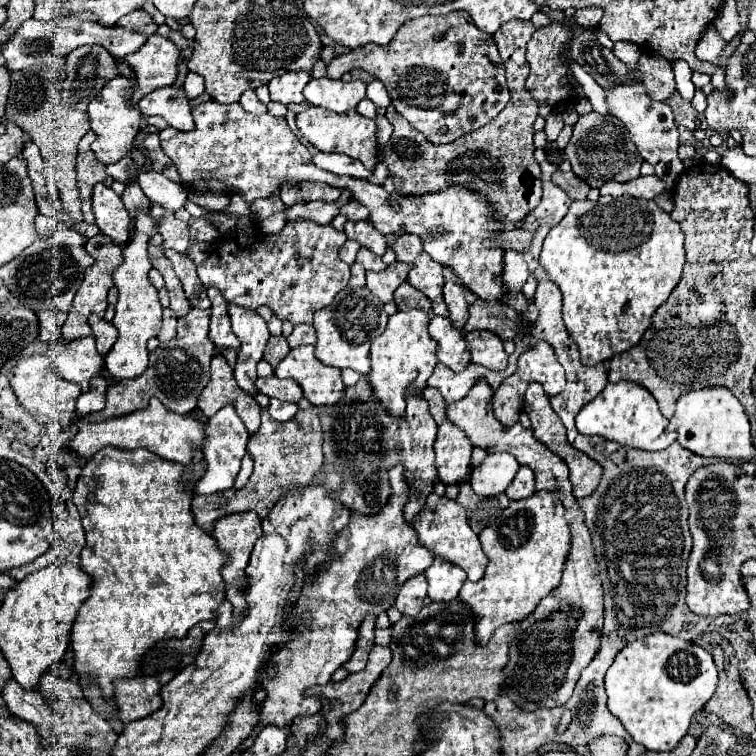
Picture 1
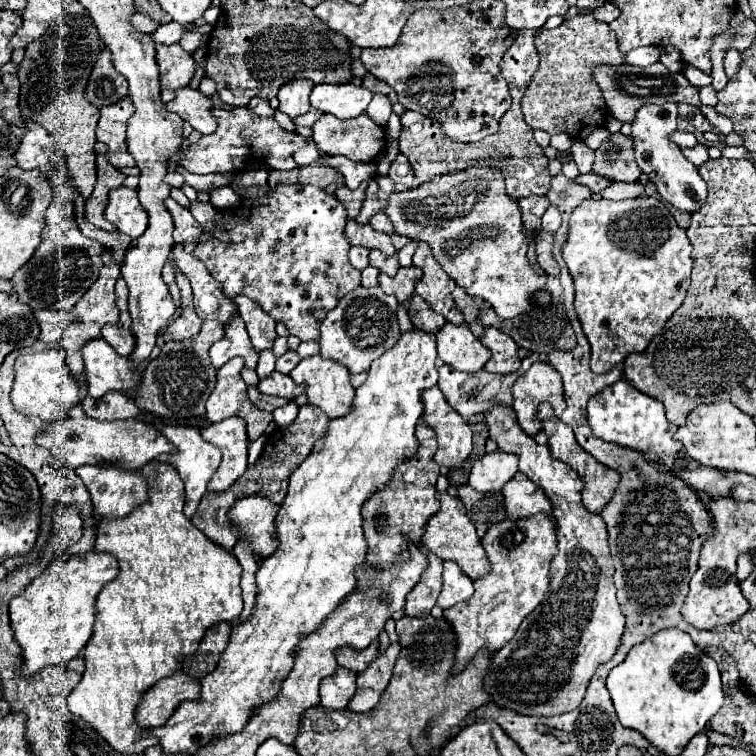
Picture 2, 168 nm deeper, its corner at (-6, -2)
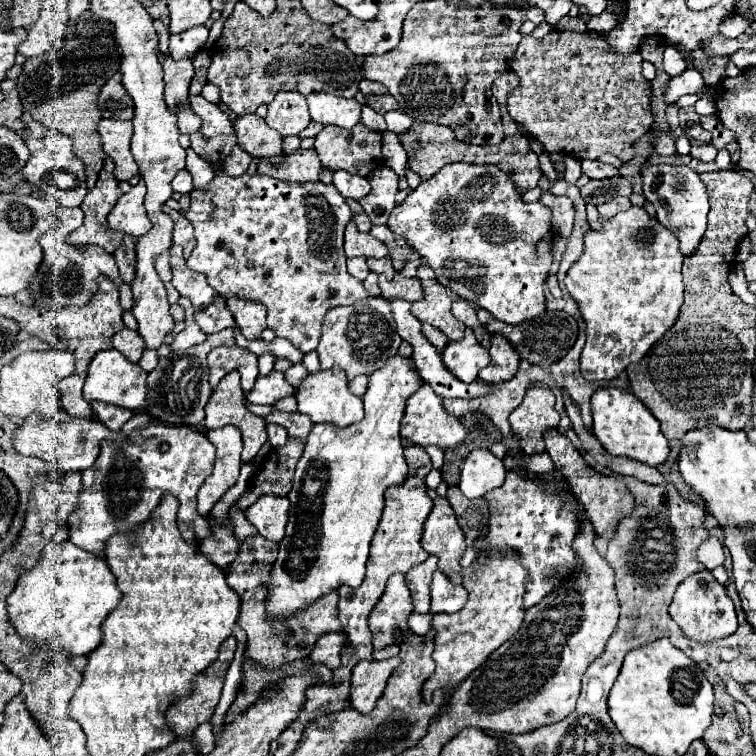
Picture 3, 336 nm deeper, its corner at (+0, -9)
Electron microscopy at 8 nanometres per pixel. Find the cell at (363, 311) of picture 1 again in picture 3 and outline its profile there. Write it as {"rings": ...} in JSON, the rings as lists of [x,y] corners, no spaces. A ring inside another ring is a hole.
{"rings":[[[383,296],[379,298],[363,298],[351,306],[337,306],[331,308],[321,326],[321,340],[317,346],[321,368],[339,366],[347,372],[347,378],[353,380],[359,374],[371,374],[373,370],[381,368],[387,358],[397,354],[401,344],[401,336],[397,334],[391,302]]]}

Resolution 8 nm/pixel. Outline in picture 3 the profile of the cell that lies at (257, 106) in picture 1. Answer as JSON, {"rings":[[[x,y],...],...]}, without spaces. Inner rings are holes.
{"rings":[[[257,114],[239,116],[233,124],[239,146],[251,156],[273,156],[281,154],[281,136],[273,128],[265,124],[265,120]]]}

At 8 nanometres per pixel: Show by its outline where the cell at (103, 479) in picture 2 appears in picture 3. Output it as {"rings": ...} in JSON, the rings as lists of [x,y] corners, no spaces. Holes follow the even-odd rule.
{"rings":[[[133,414],[133,418],[121,428],[125,436],[129,436],[129,442],[103,442],[99,460],[87,470],[83,470],[83,490],[79,498],[79,508],[69,516],[69,536],[71,542],[79,548],[85,548],[87,552],[93,552],[97,556],[103,554],[105,540],[119,532],[129,532],[139,522],[147,520],[153,508],[159,504],[163,494],[173,494],[179,500],[179,512],[177,512],[177,524],[183,534],[183,538],[189,544],[199,544],[209,534],[207,518],[199,516],[197,512],[197,490],[203,486],[207,476],[213,472],[215,462],[215,446],[197,430],[189,426],[167,426],[151,418],[149,414]]]}

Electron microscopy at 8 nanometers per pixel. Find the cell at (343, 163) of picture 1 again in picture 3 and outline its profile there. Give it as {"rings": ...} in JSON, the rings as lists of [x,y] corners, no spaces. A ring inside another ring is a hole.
{"rings":[[[343,170],[333,172],[333,184],[343,198],[353,198],[353,200],[361,200],[371,190],[367,178],[355,176],[355,174],[349,174],[349,172],[343,172]]]}

